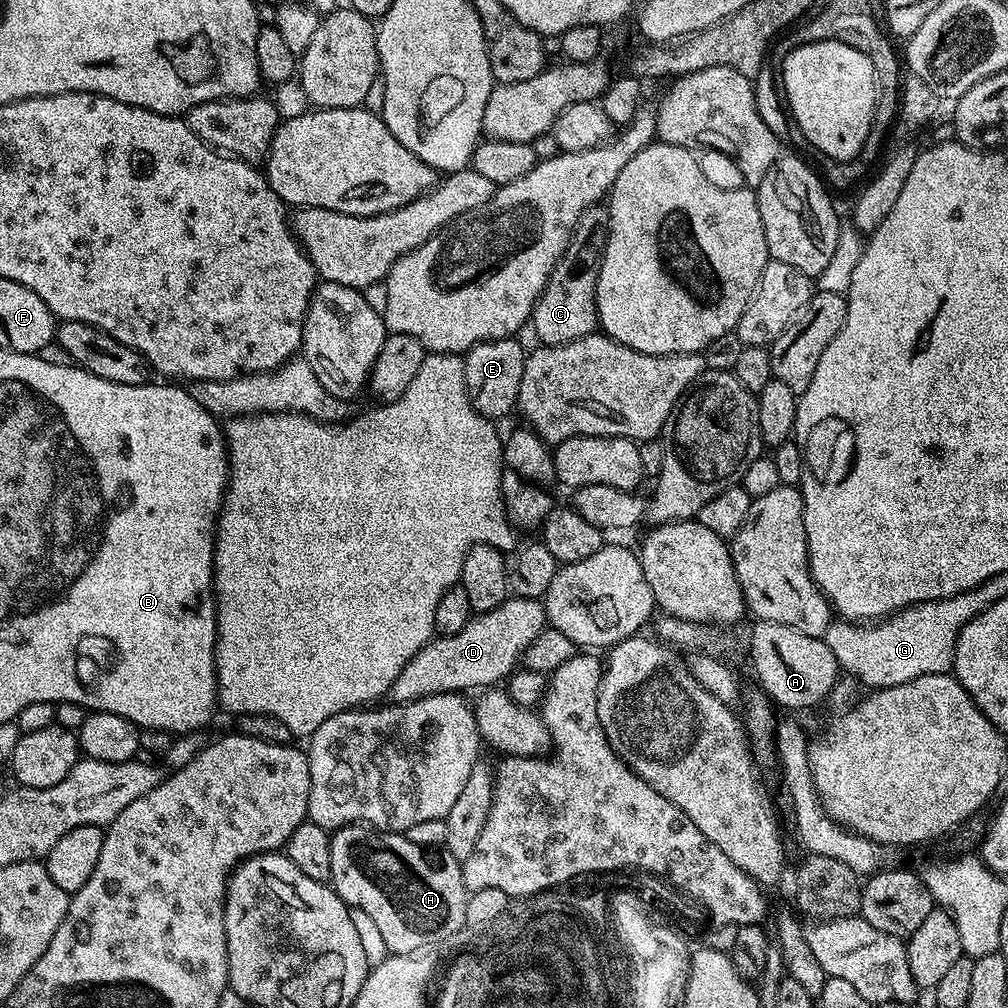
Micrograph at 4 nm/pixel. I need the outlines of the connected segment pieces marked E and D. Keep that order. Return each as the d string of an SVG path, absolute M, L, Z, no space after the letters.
M519 339L507 340L483 340L481 344L475 344L463 353L464 377L466 378L466 390L472 403L472 409L487 420L500 422L503 416L515 413L518 408L518 386L522 386L522 370L524 369L524 357L526 348L519 344Z
M509 595L508 599L502 602L502 606L494 606L494 610L473 615L472 620L466 622L462 630L458 630L458 634L436 636L429 640L426 646L422 646L422 650L418 650L418 654L414 654L414 658L410 658L410 662L406 662L406 666L402 666L402 674L398 674L398 678L394 680L394 686L388 691L387 699L394 704L409 704L434 694L468 694L471 688L487 690L499 685L517 671L524 651L531 646L534 638L544 632L547 624L548 615L545 614L540 600Z

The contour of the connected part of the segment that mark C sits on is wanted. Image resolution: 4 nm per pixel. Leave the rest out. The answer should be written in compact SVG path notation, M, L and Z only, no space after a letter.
M603 203L594 204L580 216L575 229L562 254L556 263L556 268L550 274L544 293L536 300L536 309L532 312L530 328L536 331L536 336L541 345L565 344L571 340L581 340L583 336L593 335L597 331L596 318L596 283L600 273L600 259L604 257L604 244L608 240L608 210Z

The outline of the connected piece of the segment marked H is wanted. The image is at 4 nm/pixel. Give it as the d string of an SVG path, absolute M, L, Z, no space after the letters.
M363 823L347 824L345 828L335 829L331 833L332 841L330 842L330 874L332 879L330 887L334 889L344 900L349 908L357 908L358 910L366 910L366 914L370 914L370 918L374 918L374 923L378 925L378 931L382 933L382 938L386 942L389 953L409 952L410 950L424 949L430 943L436 943L440 939L446 938L448 935L454 934L464 924L466 918L466 906L469 898L469 891L464 886L464 869L461 861L455 860L447 850L428 851L422 846L414 846L414 842L410 842L407 834L398 832L381 832L371 826L365 826Z

